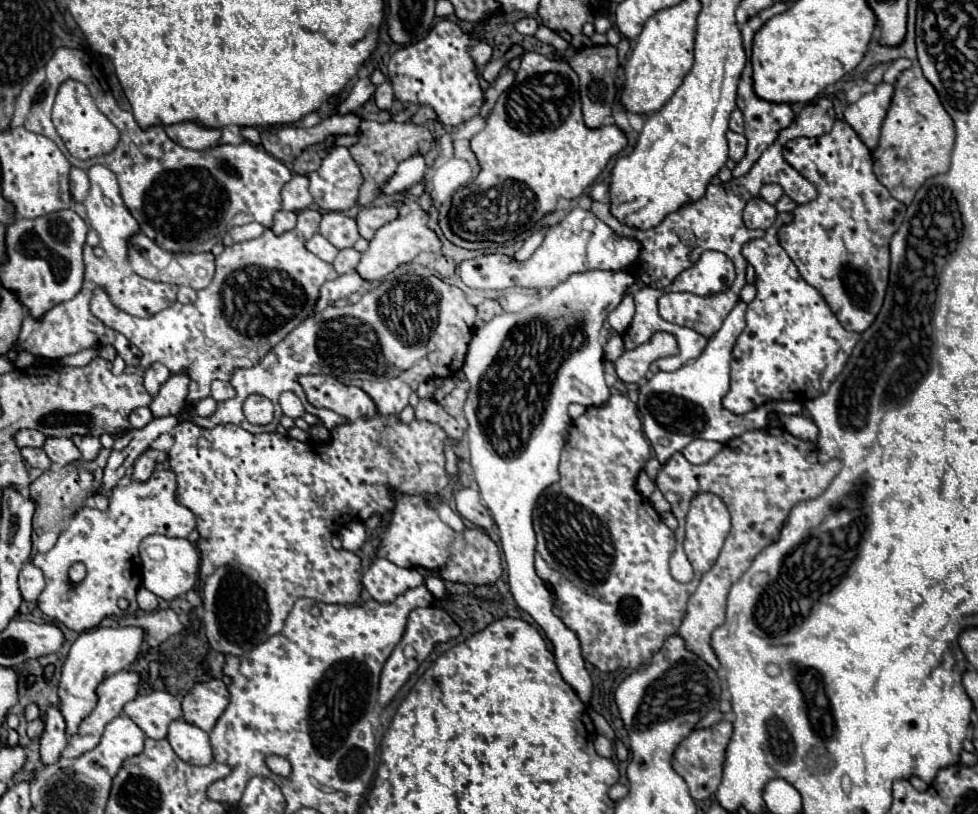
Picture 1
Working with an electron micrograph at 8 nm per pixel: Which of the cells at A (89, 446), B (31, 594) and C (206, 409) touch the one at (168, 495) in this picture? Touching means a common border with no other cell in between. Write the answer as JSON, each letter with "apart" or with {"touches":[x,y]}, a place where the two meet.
{"A":"apart","B":{"touches":[43,578]},"C":"apart"}

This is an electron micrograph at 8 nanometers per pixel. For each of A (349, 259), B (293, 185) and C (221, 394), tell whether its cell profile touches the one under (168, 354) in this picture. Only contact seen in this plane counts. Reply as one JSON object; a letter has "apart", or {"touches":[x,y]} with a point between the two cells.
{"A":{"touches":[334,269]},"B":{"touches":[305,209]},"C":{"touches":[213,381]}}

